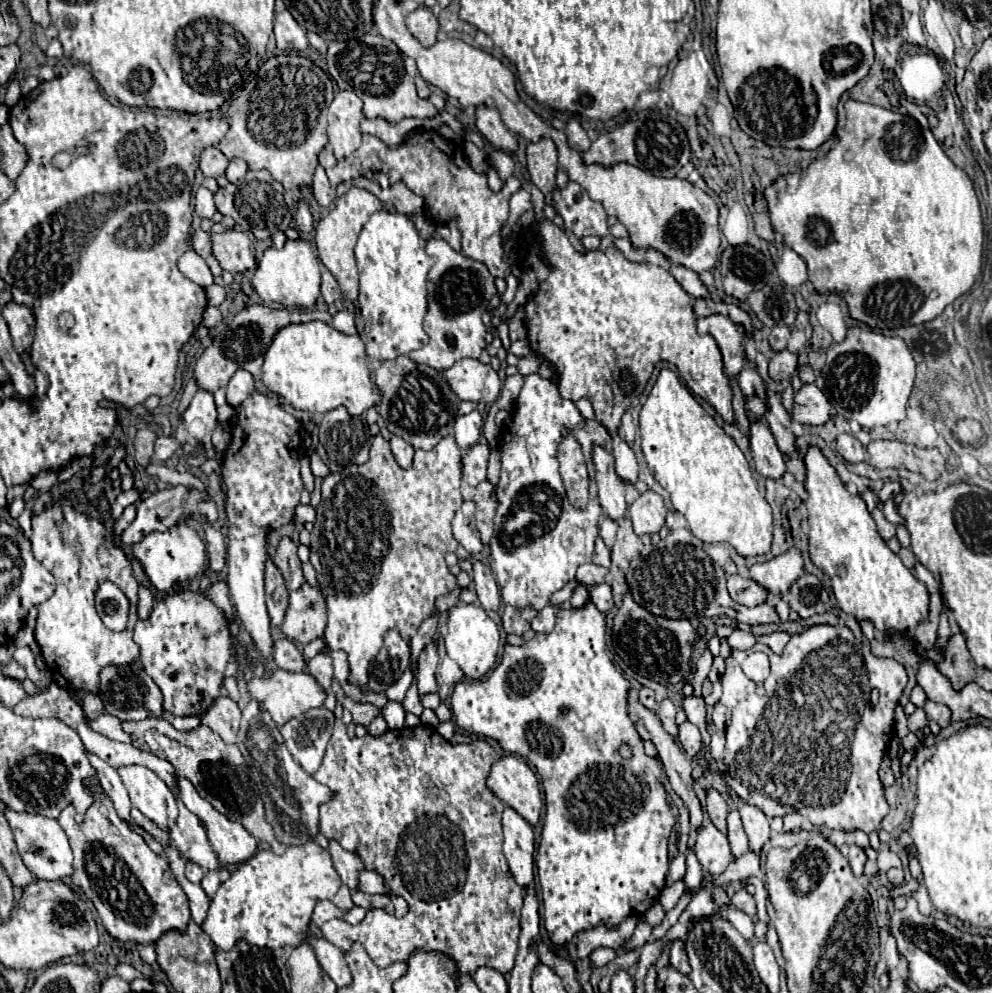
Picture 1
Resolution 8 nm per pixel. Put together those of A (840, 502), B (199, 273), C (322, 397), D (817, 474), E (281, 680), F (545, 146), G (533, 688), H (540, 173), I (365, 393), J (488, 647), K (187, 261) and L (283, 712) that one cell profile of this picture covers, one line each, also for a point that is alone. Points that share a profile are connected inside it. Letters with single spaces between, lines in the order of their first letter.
A D
B K
C I
E L
F H
G
J

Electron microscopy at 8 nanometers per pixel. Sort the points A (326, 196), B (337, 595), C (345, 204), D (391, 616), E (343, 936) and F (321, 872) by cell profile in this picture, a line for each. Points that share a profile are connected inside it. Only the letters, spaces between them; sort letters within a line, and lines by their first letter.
A
B D
C
E
F

